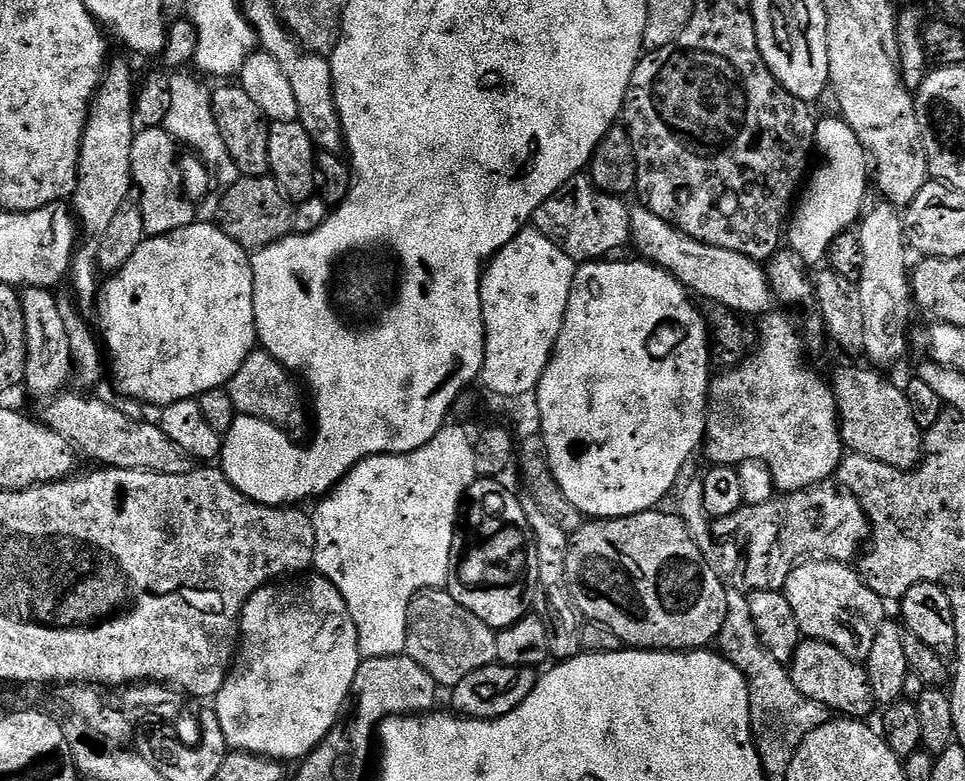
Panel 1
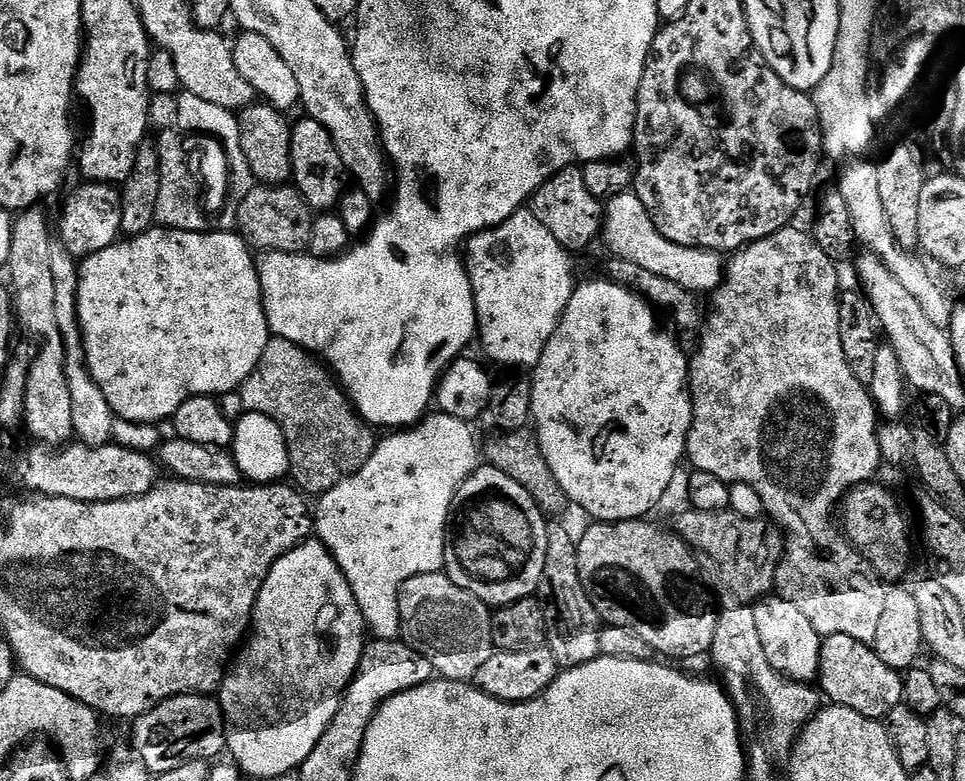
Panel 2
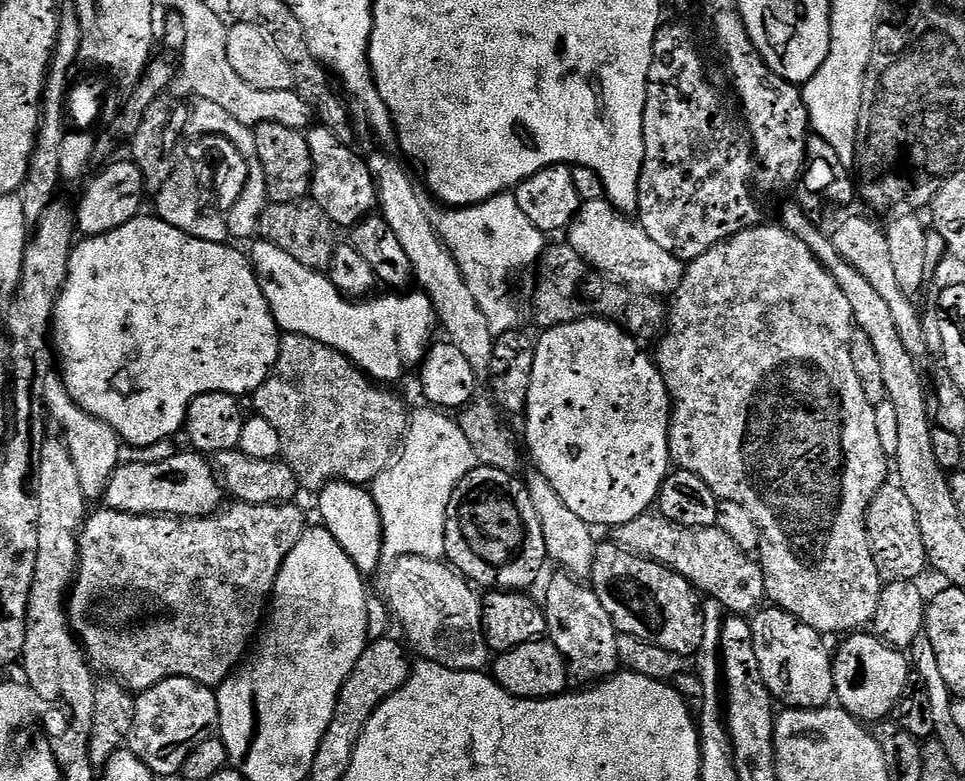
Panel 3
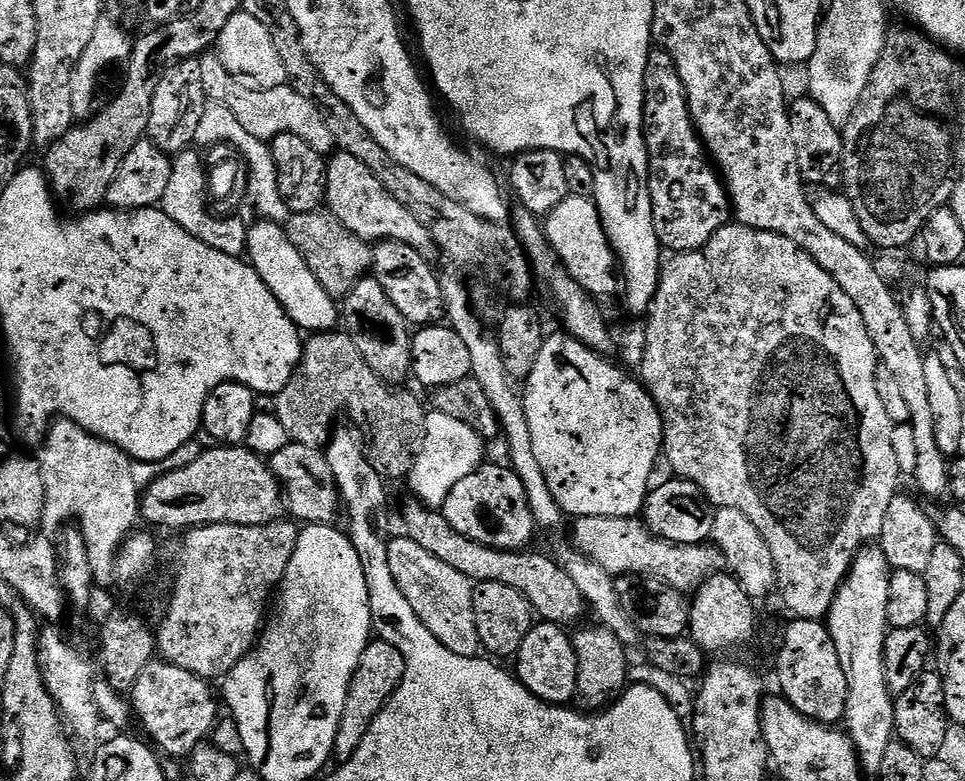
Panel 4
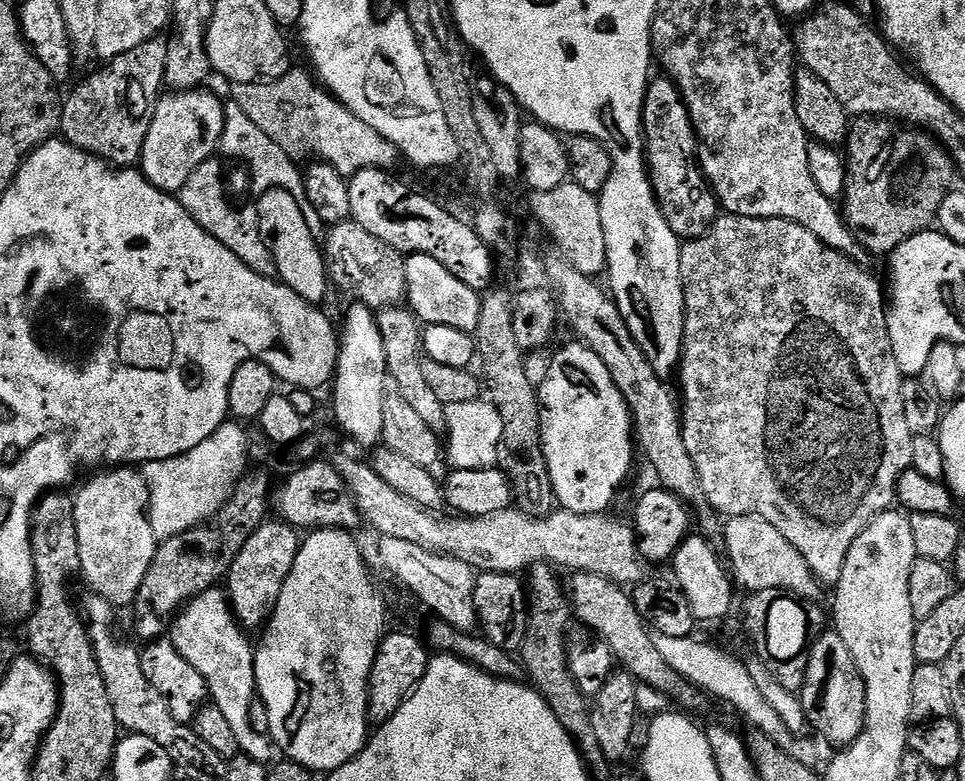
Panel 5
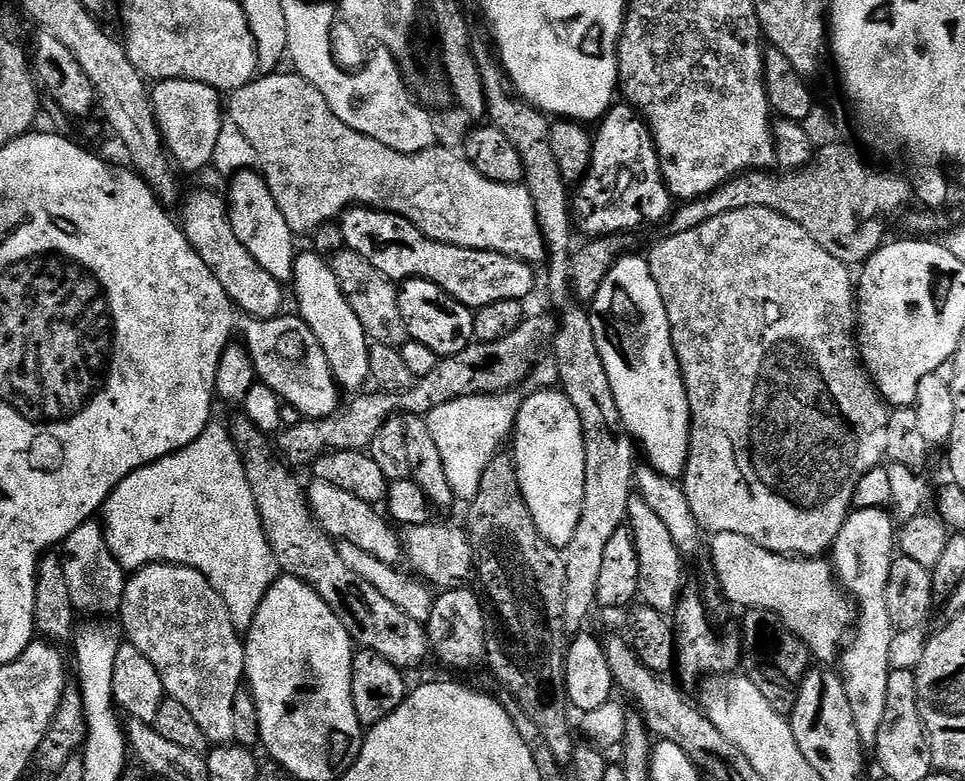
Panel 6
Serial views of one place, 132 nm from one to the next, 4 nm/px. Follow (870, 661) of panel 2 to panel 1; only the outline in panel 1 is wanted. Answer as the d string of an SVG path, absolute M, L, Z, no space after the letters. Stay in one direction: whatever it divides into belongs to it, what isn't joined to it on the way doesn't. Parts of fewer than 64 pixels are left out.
M801 639L788 668L788 677L798 686L798 694L826 706L829 713L844 718L868 718L874 709L867 667L859 660L846 658L842 650L834 650L834 646L821 640Z

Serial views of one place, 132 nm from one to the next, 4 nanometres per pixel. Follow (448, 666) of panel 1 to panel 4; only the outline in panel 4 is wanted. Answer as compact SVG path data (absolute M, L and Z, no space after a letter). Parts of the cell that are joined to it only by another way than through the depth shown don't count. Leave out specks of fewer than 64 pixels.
M400 534L397 540L388 540L388 557L390 558L390 572L398 582L402 594L414 606L414 610L422 622L454 654L474 656L481 651L482 645L478 626L474 618L473 581L468 580L454 566L439 560L430 552L418 546L406 534Z

